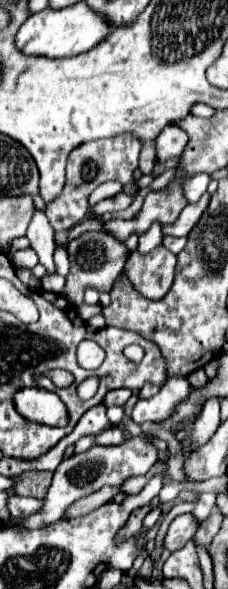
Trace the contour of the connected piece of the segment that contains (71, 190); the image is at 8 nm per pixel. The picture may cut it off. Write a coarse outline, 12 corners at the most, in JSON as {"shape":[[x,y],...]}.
{"shape":[[140,139],[88,141],[68,157],[66,185],[46,205],[54,231],[88,215],[104,181],[134,183]]}

